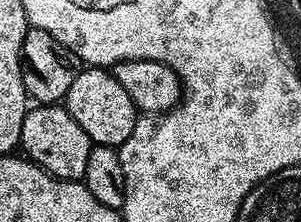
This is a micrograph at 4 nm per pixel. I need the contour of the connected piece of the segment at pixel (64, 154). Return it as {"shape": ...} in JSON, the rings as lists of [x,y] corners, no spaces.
{"shape":[[[63,104],[33,105],[22,120],[20,146],[23,153],[48,174],[64,178],[67,182],[79,182],[83,179],[93,145],[90,136],[82,132],[82,124],[78,124],[78,120],[70,116],[68,107]]]}

